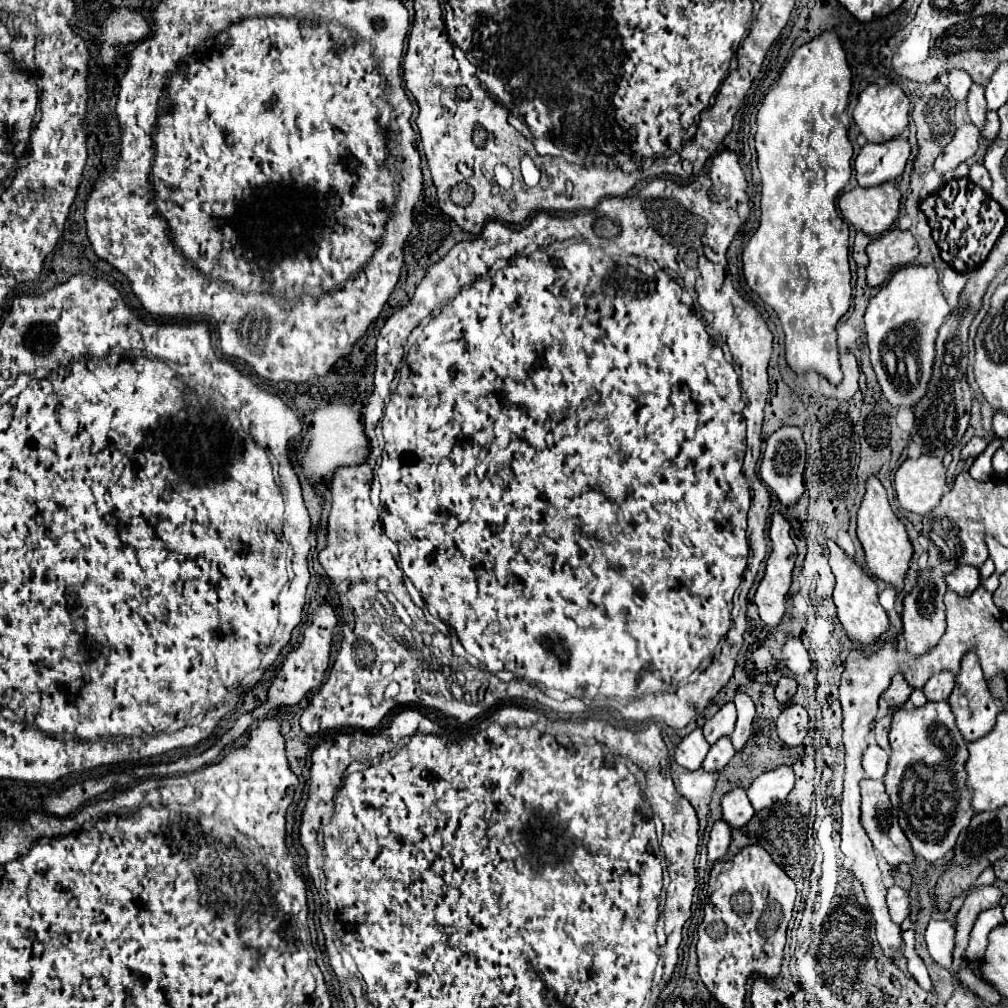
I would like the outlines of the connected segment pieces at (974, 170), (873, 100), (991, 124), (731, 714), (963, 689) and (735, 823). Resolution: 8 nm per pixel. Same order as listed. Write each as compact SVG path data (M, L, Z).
M981 163L971 165L969 179L971 179L975 185L979 185L981 189L985 189L985 191L989 191L989 189L991 189L991 177L989 177L989 171L987 171Z
M869 85L859 95L853 119L871 143L895 139L909 125L909 99L901 85Z
M987 111L987 127L983 127L983 131L979 131L973 123L959 127L955 137L951 139L951 143L937 157L935 169L941 175L947 171L953 171L959 163L963 163L975 155L981 141L991 141L997 137L997 133L999 133L999 117L995 111Z
M727 701L709 721L705 721L703 725L703 733L705 739L709 743L715 743L719 737L731 735L735 729L735 705L731 701Z
M975 649L967 651L967 655L963 655L963 659L961 659L961 671L959 671L955 687L953 687L951 695L949 695L949 705L951 705L951 711L953 711L955 721L959 725L959 731L961 731L961 735L963 735L963 739L967 743L989 735L993 731L993 727L995 727L997 715L1001 711L1005 711L1005 705L989 693L987 679L983 675L983 669L979 667Z
M735 787L733 791L725 793L721 807L723 807L723 821L727 821L731 827L743 827L755 815L755 809L751 807L743 787Z

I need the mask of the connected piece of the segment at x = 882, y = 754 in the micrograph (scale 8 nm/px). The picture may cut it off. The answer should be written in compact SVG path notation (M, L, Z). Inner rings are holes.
M869 745L863 753L863 759L861 759L861 765L865 769L865 777L883 779L887 759L889 759L889 755L887 755L885 749L881 749L879 745Z

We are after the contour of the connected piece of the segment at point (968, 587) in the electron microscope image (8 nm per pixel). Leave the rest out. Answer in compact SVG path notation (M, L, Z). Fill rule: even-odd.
M955 567L947 577L947 587L961 597L969 597L979 587L979 569L977 567Z

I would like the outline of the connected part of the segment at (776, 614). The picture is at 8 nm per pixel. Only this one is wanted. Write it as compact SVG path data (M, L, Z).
M775 513L771 517L769 537L771 537L771 553L769 553L769 559L767 559L765 577L761 579L761 583L757 587L757 593L755 593L755 605L759 607L761 619L769 627L775 627L775 625L779 625L779 621L781 621L781 617L785 613L785 597L787 597L789 587L791 587L791 573L793 573L793 567L795 567L797 547L795 547L793 539L791 539L791 525L789 525L787 517L781 515L781 513Z

